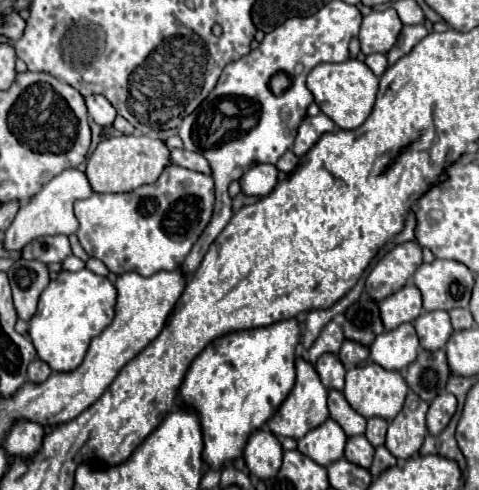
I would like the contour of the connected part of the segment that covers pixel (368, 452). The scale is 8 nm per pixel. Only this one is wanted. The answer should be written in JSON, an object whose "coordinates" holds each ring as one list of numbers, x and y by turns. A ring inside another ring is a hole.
{"coordinates":[[364,435,348,437,348,443,346,443,346,459,350,459,352,463,368,469,370,463,372,463,372,457,374,457,374,447,370,445,370,441]]}

